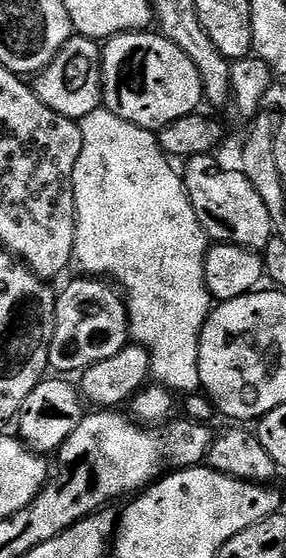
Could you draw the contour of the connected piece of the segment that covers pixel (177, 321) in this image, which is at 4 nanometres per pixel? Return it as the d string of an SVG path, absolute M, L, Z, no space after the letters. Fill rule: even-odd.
M109 110L89 113L89 117L79 123L79 128L83 138L81 157L77 157L77 165L73 169L74 266L79 266L84 276L102 277L114 281L121 288L127 304L129 335L138 346L147 350L151 379L172 393L183 391L184 396L194 395L201 388L199 342L213 310L213 300L205 285L205 257L209 240L201 221L197 221L182 174L159 147L156 132L141 129Z

